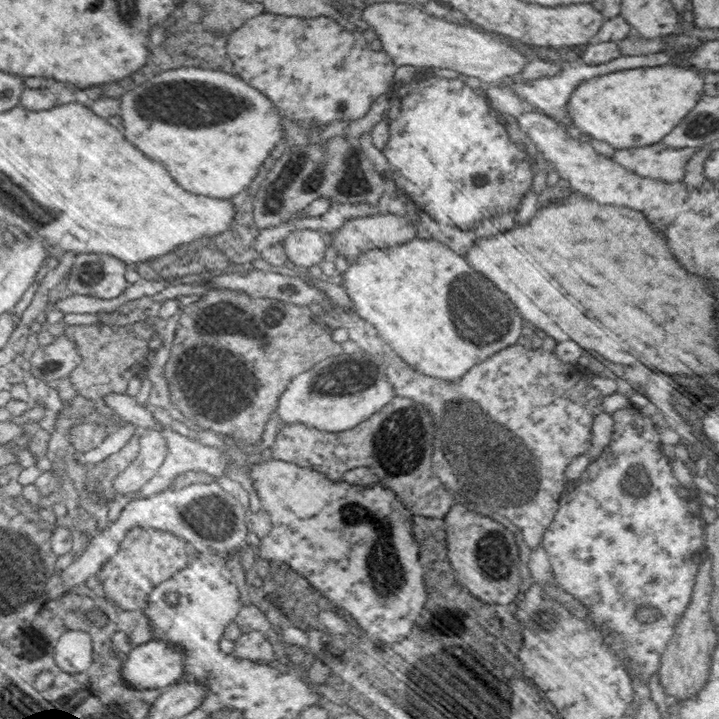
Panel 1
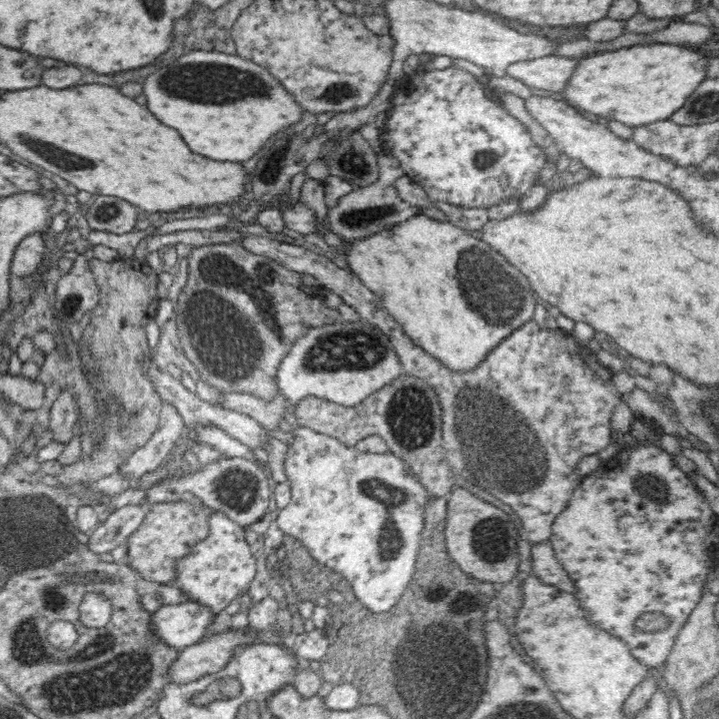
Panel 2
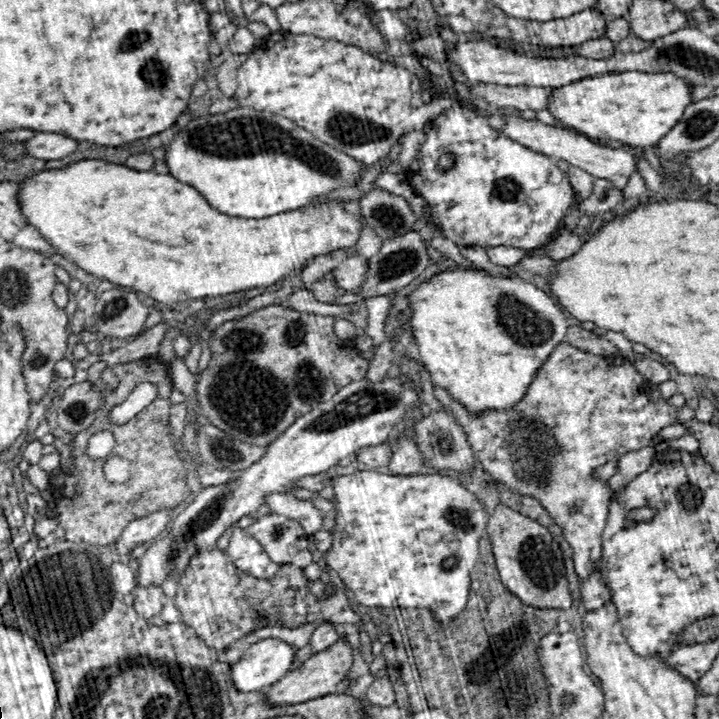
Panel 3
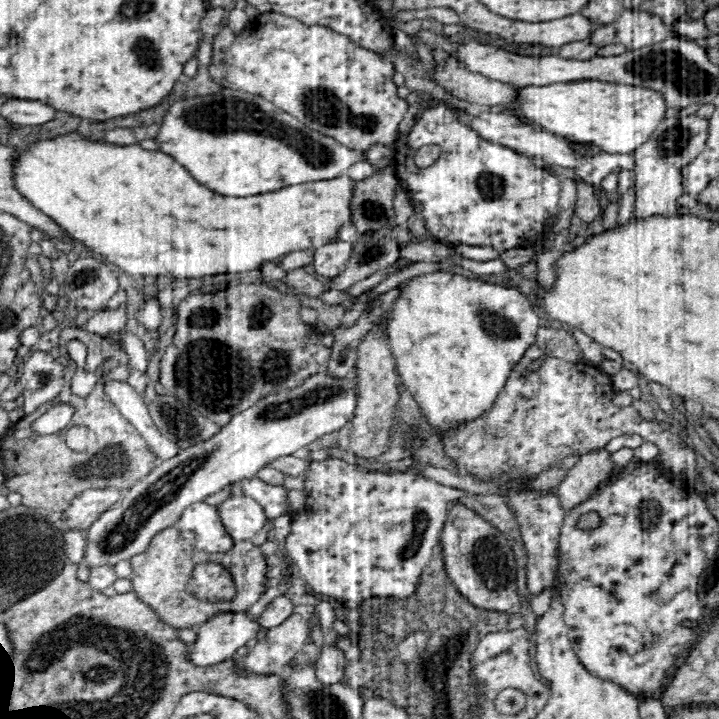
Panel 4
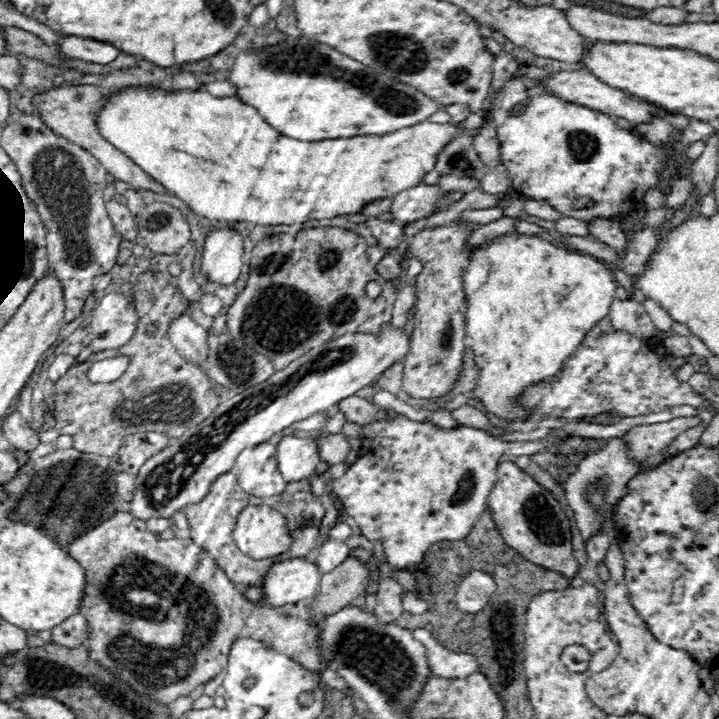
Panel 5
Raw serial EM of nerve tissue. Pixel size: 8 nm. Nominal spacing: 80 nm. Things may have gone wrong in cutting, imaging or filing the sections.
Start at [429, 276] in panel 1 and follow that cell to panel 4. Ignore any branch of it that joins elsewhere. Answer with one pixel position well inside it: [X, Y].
[455, 340]

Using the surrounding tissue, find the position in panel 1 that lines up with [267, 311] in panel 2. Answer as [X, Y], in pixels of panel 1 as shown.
[271, 353]

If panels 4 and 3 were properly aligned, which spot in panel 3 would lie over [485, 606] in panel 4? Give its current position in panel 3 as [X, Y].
[537, 609]

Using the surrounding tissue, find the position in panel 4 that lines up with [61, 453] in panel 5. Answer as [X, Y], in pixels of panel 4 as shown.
[9, 511]

